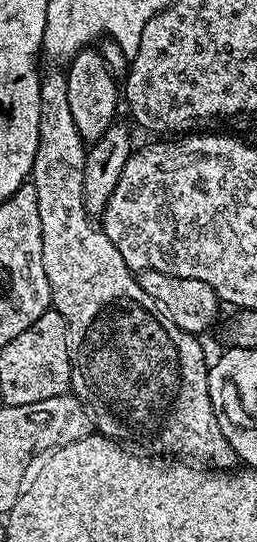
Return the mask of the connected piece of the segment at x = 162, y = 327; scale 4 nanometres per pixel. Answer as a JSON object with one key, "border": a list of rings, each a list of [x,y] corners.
{"border":[[[65,71],[50,72],[41,77],[42,85],[40,86],[40,138],[36,146],[36,158],[34,159],[34,170],[32,173],[32,183],[36,186],[36,198],[40,206],[40,230],[42,231],[42,253],[44,254],[44,274],[48,274],[48,286],[50,287],[50,303],[53,311],[59,312],[64,318],[64,322],[68,326],[68,358],[70,359],[70,392],[77,396],[78,400],[90,410],[93,427],[96,429],[97,435],[106,437],[107,440],[115,442],[126,442],[122,440],[135,440],[138,444],[154,443],[162,452],[171,452],[171,457],[181,458],[186,462],[197,462],[202,466],[209,466],[214,470],[230,470],[239,463],[238,455],[232,450],[232,446],[228,442],[228,438],[224,438],[224,430],[220,430],[220,422],[216,422],[216,414],[212,410],[212,398],[208,390],[208,378],[210,377],[210,369],[208,367],[208,359],[206,360],[206,352],[202,349],[202,344],[197,335],[193,332],[185,332],[180,330],[180,326],[176,326],[176,322],[172,322],[172,318],[164,318],[164,314],[160,314],[160,310],[156,310],[156,302],[152,302],[152,298],[148,298],[148,294],[144,294],[144,290],[140,290],[138,278],[135,273],[131,272],[130,268],[124,262],[124,258],[120,258],[120,250],[116,250],[116,246],[107,238],[105,231],[86,212],[84,206],[84,166],[86,165],[86,150],[88,147],[87,141],[80,138],[80,130],[76,130],[76,121],[72,118],[72,109],[68,103],[68,82],[66,81]]]}

